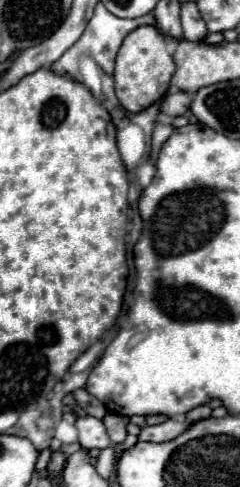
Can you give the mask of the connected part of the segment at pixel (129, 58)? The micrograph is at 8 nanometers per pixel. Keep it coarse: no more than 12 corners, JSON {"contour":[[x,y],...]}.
{"contour":[[138,27],[116,59],[126,111],[160,101],[174,75],[170,45]]}

